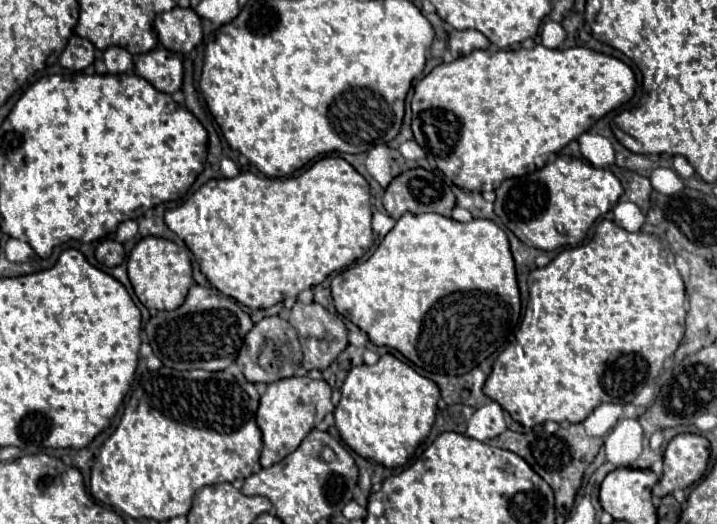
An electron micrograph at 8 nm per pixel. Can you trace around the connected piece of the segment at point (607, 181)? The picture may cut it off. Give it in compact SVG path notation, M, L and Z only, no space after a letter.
M556 156L556 160L532 174L504 180L496 190L494 212L520 242L548 252L560 246L578 246L594 220L606 214L622 192L620 180L612 172L594 168L572 156Z

